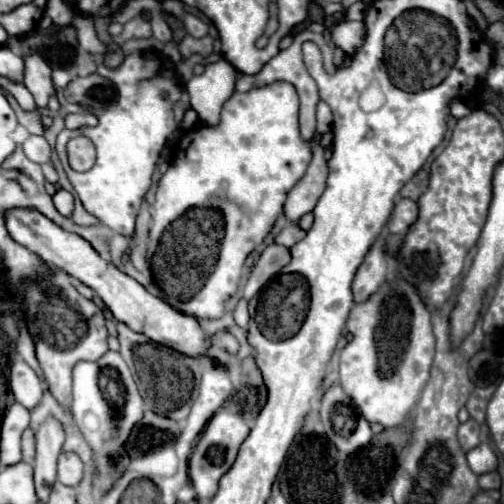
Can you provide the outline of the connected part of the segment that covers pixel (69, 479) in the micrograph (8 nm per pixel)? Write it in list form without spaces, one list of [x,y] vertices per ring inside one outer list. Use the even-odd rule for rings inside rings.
[[[64,452],[58,458],[58,480],[66,486],[76,486],[82,480],[84,464],[74,452]]]

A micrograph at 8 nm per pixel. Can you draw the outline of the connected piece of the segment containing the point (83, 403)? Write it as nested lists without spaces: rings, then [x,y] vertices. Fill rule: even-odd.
[[[108,352],[104,354],[100,360],[96,362],[78,362],[74,366],[74,400],[72,400],[72,414],[76,418],[76,426],[78,430],[82,432],[82,436],[86,438],[86,442],[92,446],[94,454],[96,454],[96,460],[98,460],[98,482],[100,482],[100,490],[106,492],[124,472],[124,466],[126,466],[126,458],[124,458],[124,448],[122,444],[126,442],[132,426],[142,418],[142,412],[144,412],[144,402],[140,398],[140,392],[136,388],[136,382],[132,378],[132,372],[128,368],[128,364],[118,358],[118,352]],[[112,354],[112,356],[110,356]],[[106,368],[114,368],[118,370],[120,378],[122,378],[122,384],[126,388],[126,406],[122,410],[118,410],[116,406],[112,406],[100,386],[98,386],[98,374],[100,370],[106,370]]]

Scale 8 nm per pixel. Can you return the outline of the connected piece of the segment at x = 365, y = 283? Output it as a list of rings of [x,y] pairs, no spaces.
[[[378,240],[370,252],[366,254],[364,262],[360,264],[356,278],[352,282],[352,294],[354,302],[366,302],[372,294],[380,290],[380,286],[386,280],[386,260],[384,260],[384,242]]]

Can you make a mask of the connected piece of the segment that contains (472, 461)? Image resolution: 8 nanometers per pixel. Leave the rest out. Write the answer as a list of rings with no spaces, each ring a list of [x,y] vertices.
[[[480,444],[472,450],[466,452],[466,460],[468,460],[468,466],[474,474],[486,474],[486,472],[494,472],[496,466],[498,466],[498,460],[496,460],[496,454],[492,452],[492,448],[488,444]]]

